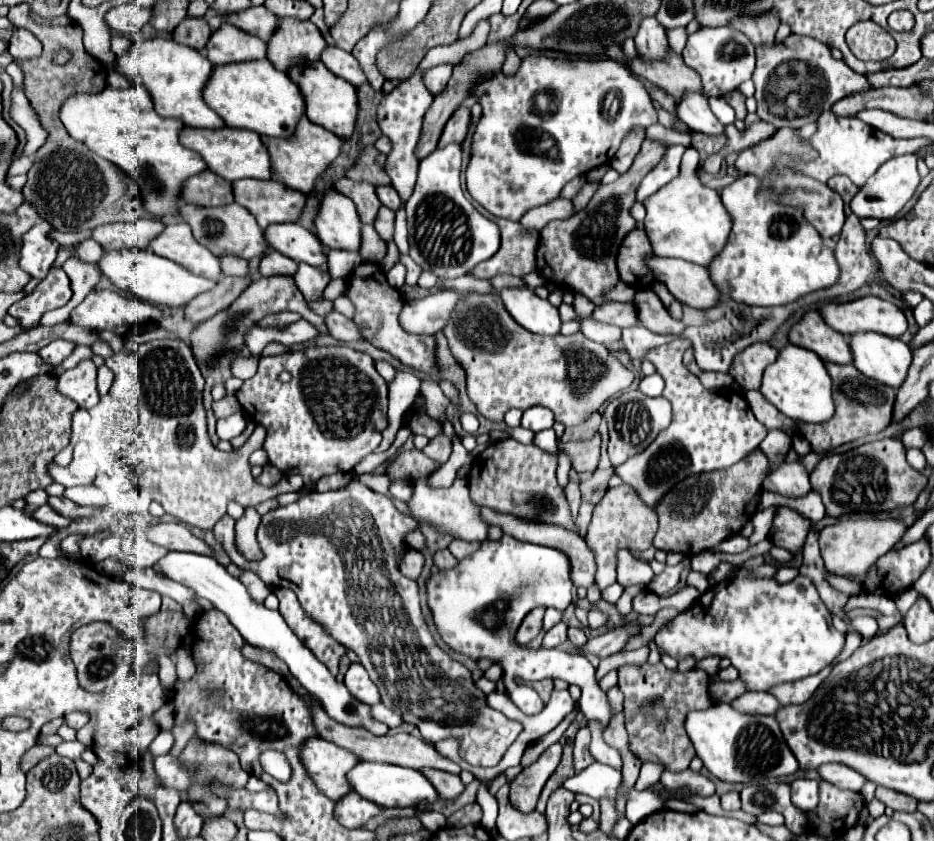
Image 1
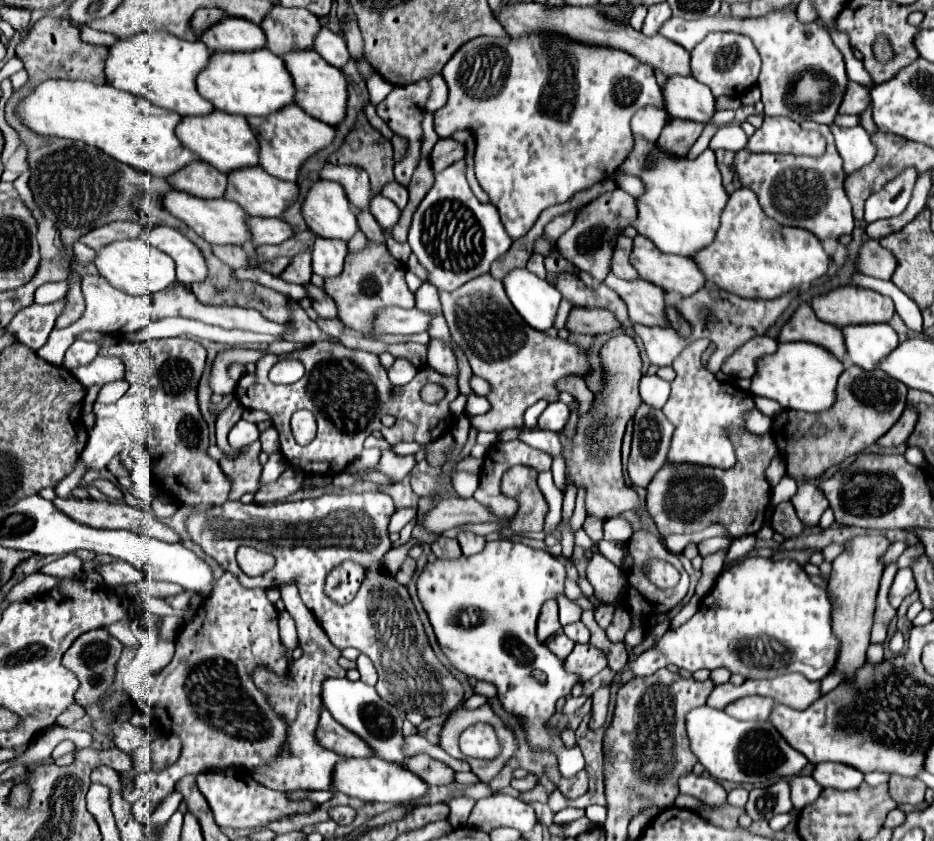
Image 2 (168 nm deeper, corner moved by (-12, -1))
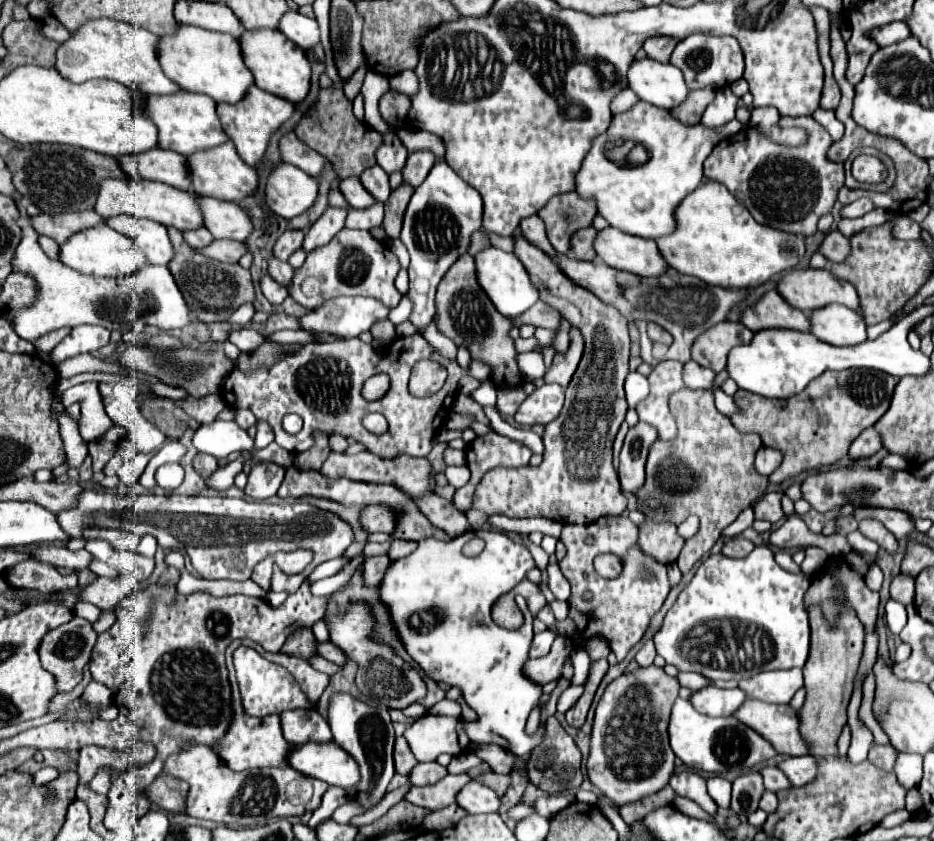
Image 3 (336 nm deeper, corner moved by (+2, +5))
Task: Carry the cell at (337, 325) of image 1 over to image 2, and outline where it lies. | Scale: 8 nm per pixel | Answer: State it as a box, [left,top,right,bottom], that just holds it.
[304,282,336,318]

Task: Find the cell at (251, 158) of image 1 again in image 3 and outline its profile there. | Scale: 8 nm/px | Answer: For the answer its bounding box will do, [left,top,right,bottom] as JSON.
[146,90,230,156]

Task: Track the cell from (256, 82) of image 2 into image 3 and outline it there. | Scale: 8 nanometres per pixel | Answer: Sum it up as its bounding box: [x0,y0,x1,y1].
[158,24,254,104]

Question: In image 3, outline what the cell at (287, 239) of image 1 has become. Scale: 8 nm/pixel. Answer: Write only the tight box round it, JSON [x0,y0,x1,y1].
[198,198,254,242]

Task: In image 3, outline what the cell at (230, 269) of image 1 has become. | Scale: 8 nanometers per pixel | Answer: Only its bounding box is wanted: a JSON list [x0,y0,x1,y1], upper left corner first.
[184,228,214,248]

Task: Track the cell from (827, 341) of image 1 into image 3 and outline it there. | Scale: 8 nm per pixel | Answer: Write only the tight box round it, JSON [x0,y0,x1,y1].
[742,290,810,332]

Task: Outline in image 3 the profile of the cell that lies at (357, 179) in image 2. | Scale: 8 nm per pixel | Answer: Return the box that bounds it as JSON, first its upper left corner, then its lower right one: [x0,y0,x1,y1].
[280,134,328,178]

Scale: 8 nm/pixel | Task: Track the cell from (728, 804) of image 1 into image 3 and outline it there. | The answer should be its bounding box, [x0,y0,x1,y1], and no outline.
[708,776,732,808]

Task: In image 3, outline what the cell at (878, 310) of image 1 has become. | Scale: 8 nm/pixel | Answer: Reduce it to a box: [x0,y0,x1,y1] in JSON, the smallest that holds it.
[778,270,860,314]

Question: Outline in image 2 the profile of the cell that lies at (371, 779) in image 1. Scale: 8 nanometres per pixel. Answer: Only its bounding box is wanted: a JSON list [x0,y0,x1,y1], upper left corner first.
[332,758,428,804]

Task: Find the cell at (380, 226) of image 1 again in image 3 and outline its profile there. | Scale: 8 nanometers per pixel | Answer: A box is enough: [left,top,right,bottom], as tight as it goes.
[340,178,374,210]

